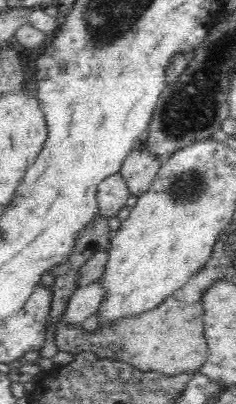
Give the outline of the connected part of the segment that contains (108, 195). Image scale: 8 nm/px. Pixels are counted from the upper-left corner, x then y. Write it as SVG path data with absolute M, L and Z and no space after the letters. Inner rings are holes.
M120 173L106 177L97 187L98 215L105 219L116 216L129 195L127 182Z

